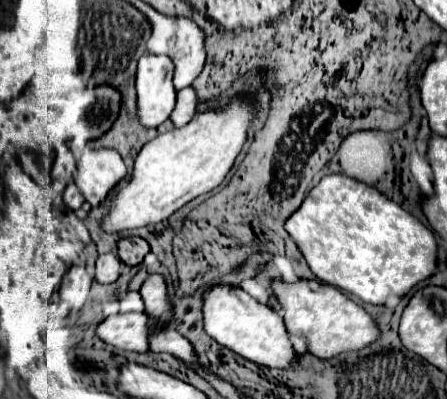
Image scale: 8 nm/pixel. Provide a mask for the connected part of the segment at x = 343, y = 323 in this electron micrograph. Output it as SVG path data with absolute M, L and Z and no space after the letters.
M273 280L273 292L285 308L285 328L289 334L303 338L307 350L321 358L329 360L343 352L357 352L369 348L375 340L381 338L381 330L377 322L355 304L343 290L323 284L301 280L295 284L285 284L281 280Z

